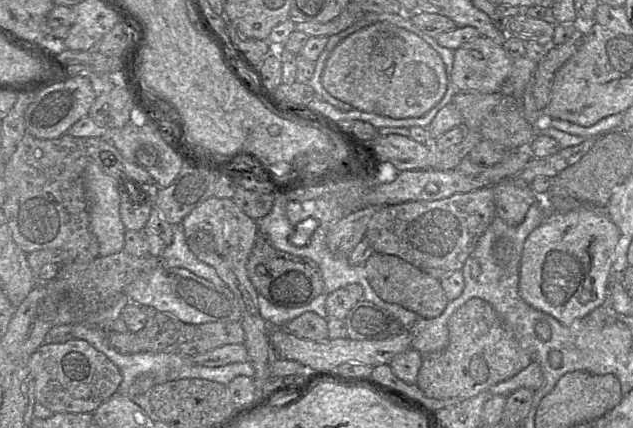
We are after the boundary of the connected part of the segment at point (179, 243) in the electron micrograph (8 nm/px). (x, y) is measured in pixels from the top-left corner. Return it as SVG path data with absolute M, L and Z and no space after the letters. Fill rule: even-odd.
M182 222L173 225L173 241L162 252L161 264L167 267L188 269L198 277L212 282L217 287L226 286L216 270L212 266L200 261L190 250L185 239Z

